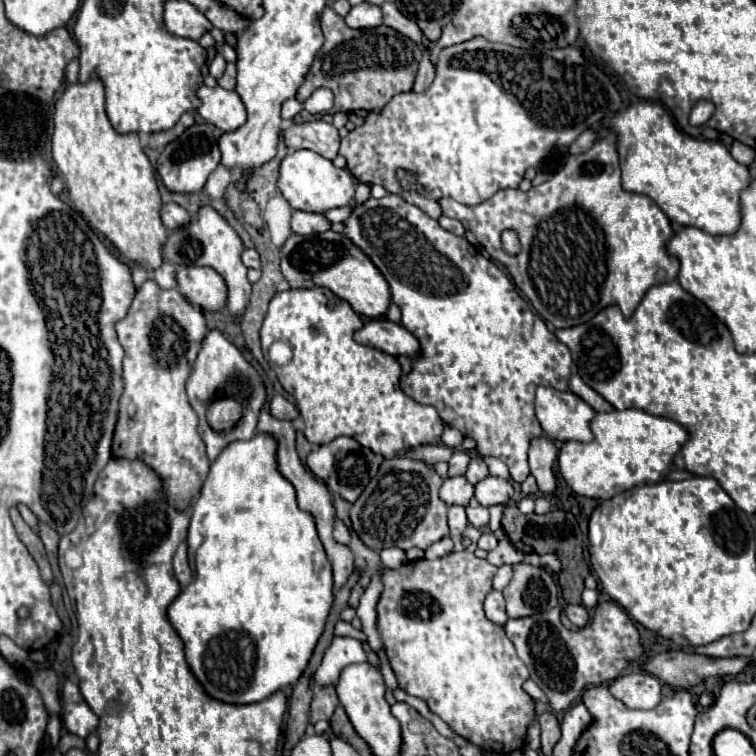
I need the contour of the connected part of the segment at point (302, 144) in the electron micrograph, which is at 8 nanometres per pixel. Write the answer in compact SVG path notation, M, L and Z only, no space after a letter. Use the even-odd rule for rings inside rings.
M312 121L296 125L292 123L290 129L284 131L284 139L288 149L310 149L320 153L326 159L334 159L338 155L340 135L332 123L326 121Z

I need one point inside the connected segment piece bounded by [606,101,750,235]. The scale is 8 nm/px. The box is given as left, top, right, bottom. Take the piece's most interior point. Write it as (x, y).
(697, 183)

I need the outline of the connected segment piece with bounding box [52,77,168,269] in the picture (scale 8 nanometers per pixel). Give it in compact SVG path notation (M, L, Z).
M98 77L86 83L68 83L56 101L54 111L54 135L52 135L52 157L56 167L66 177L66 189L74 207L84 215L92 229L100 231L118 251L134 261L142 263L146 269L160 267L162 245L166 241L166 227L160 221L160 191L156 183L156 173L146 157L138 133L116 133L104 111L104 85Z

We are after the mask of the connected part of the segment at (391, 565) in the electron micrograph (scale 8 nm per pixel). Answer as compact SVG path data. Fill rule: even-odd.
M396 547L382 549L380 551L380 559L382 559L384 569L396 569L396 567L400 567L406 561L406 553L402 549L396 549Z

